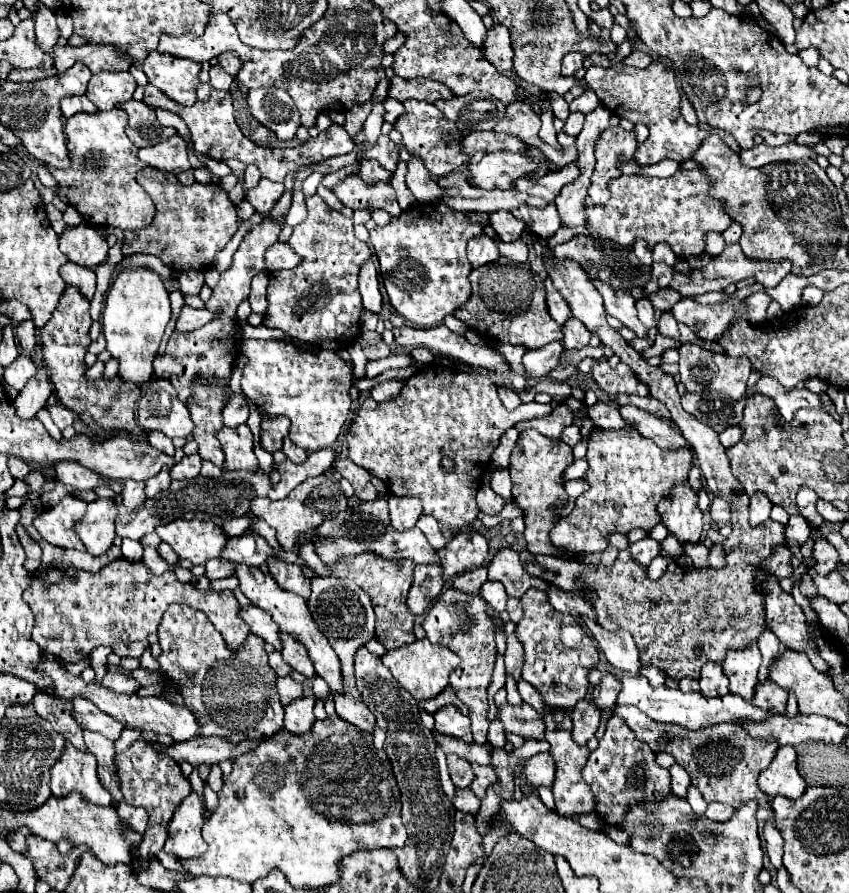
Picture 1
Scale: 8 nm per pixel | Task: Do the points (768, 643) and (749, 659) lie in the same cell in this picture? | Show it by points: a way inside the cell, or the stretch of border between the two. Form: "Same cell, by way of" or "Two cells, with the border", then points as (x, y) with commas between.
Two cells, with the border (757, 644), (757, 647), (759, 648), (759, 651), (762, 655), (761, 666), (758, 670), (758, 682)

